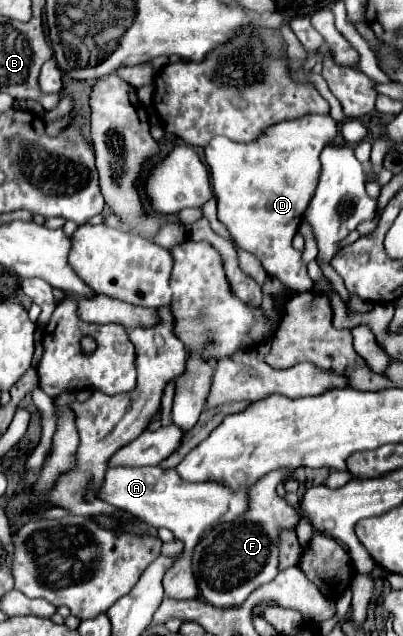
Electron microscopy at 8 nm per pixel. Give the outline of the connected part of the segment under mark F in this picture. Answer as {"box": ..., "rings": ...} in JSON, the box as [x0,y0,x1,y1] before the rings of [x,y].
{"box":[194,468,298,608],"rings":[[[283,468],[269,472],[268,476],[260,478],[250,488],[250,512],[234,520],[234,528],[232,524],[220,524],[218,528],[214,528],[214,532],[210,532],[210,536],[206,536],[206,540],[202,540],[202,544],[198,544],[198,552],[194,552],[194,576],[196,576],[196,582],[206,602],[220,606],[220,608],[240,606],[258,586],[276,578],[278,574],[278,544],[276,544],[278,532],[282,528],[294,528],[298,524],[298,510],[290,508],[286,500],[276,494],[276,486],[292,477],[295,471],[296,469]]]}

